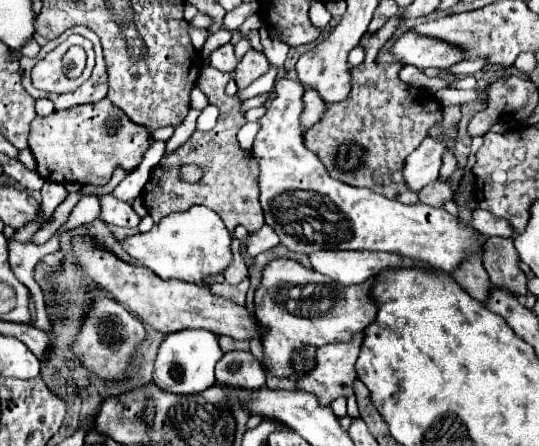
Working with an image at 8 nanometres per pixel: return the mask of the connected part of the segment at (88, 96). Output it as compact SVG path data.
M87 32L89 40L93 42L95 54L97 54L97 64L93 68L91 78L81 84L75 92L71 94L49 94L49 92L39 92L37 98L49 98L55 104L55 110L65 110L71 106L79 106L79 104L89 104L89 102L99 102L107 96L107 66L101 54L101 44L99 38L93 32Z

